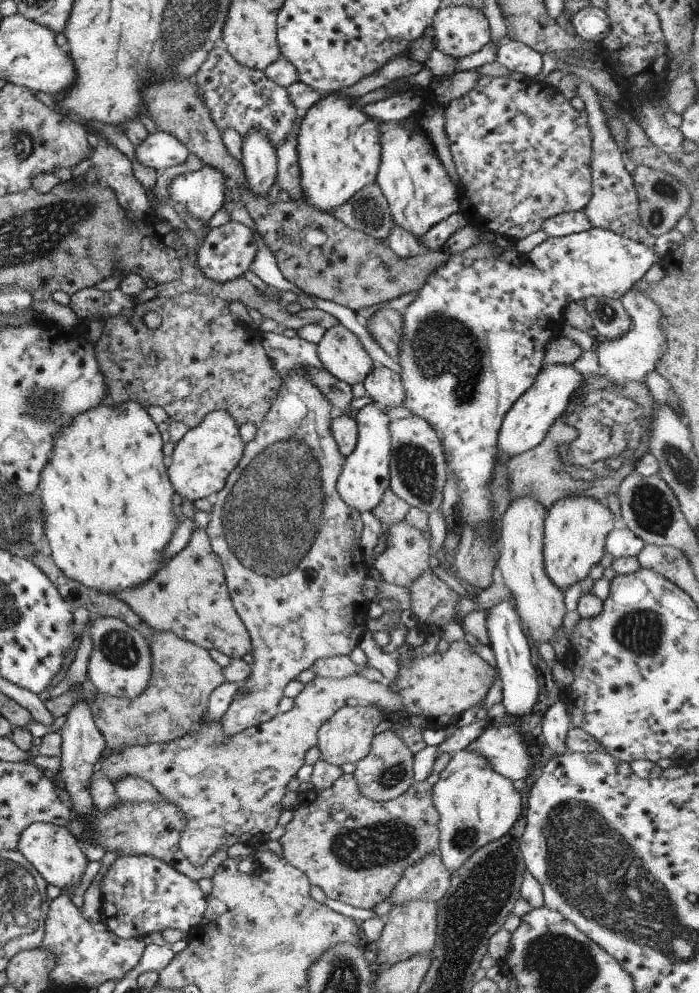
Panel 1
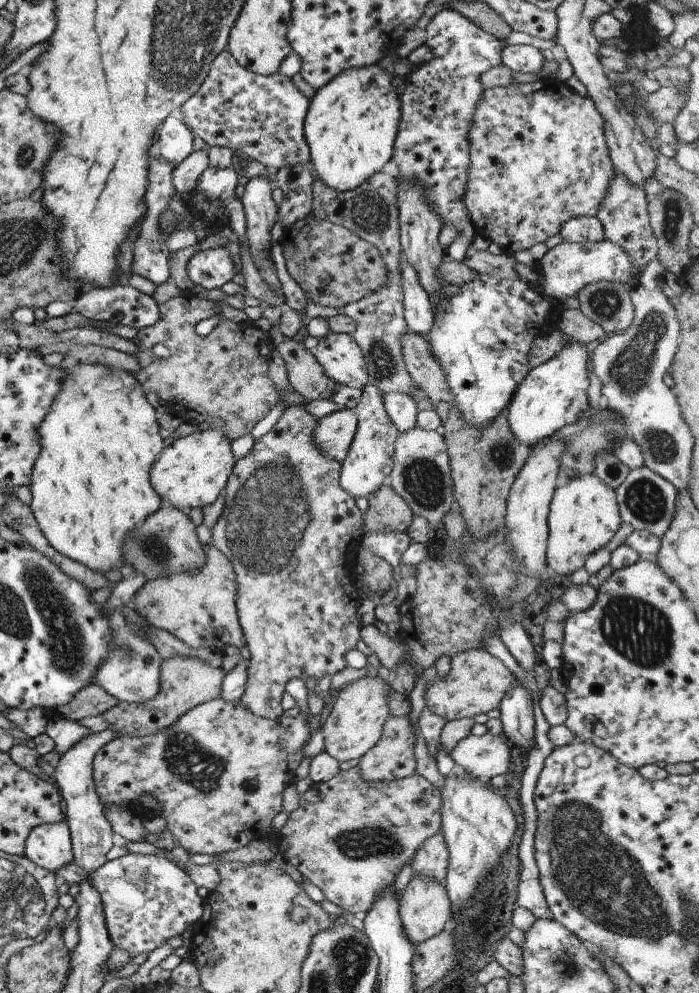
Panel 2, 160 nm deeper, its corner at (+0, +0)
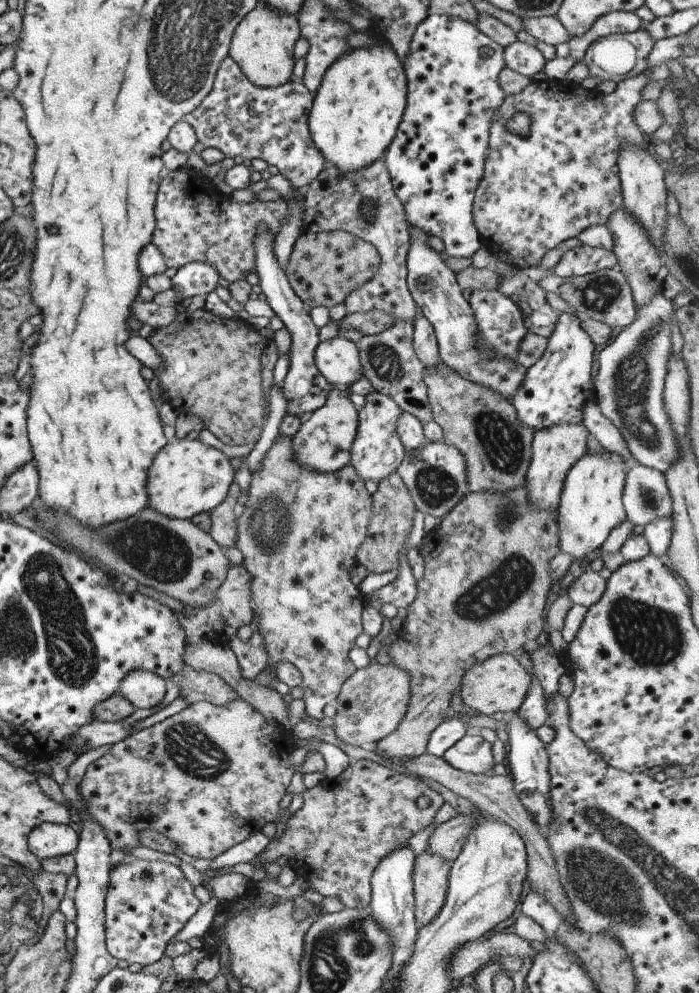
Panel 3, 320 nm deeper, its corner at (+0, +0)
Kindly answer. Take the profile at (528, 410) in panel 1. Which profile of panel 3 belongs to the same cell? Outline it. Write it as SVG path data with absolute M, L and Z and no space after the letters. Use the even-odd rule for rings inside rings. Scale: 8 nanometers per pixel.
M576 314L558 315L552 333L546 338L541 358L526 369L521 386L509 400L521 424L532 428L533 432L557 423L581 423L582 406L594 400L589 380L597 348L582 330L580 322Z

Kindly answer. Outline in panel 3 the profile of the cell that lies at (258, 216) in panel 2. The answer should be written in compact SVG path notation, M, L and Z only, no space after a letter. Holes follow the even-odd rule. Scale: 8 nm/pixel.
M257 227L253 239L254 272L259 279L258 287L260 292L264 294L266 303L290 336L289 366L281 386L282 397L286 401L285 416L299 416L303 421L326 401L331 385L321 376L314 363L314 350L320 343L318 328L313 324L308 309L290 287L285 270L282 270L275 260L272 240L273 235L270 235L264 227Z

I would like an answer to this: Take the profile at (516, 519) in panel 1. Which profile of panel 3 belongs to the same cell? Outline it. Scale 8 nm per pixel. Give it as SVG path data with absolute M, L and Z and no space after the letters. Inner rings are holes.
M557 423L532 433L530 461L524 478L532 505L547 512L556 510L565 475L572 464L586 452L588 434L582 423Z

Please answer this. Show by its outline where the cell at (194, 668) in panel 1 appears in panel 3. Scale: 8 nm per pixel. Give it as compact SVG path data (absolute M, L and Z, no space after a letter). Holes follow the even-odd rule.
M187 665L173 675L168 684L177 685L180 689L179 696L189 703L207 701L221 706L239 698L238 694L217 675L196 671Z

